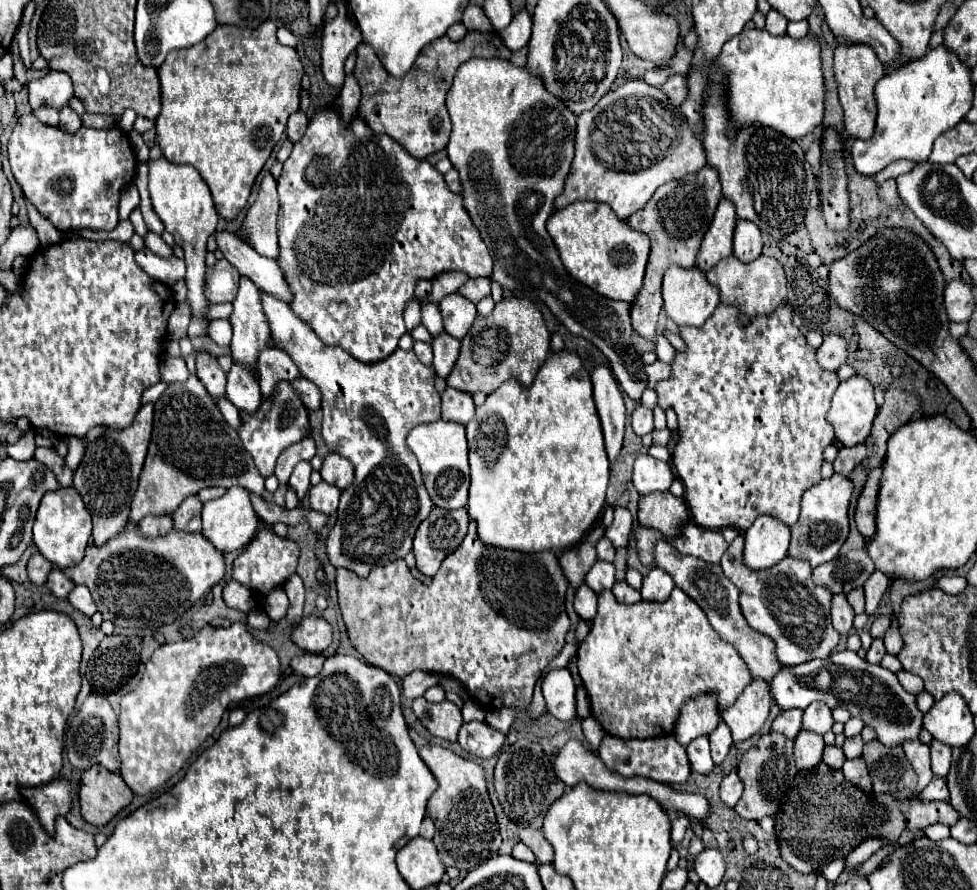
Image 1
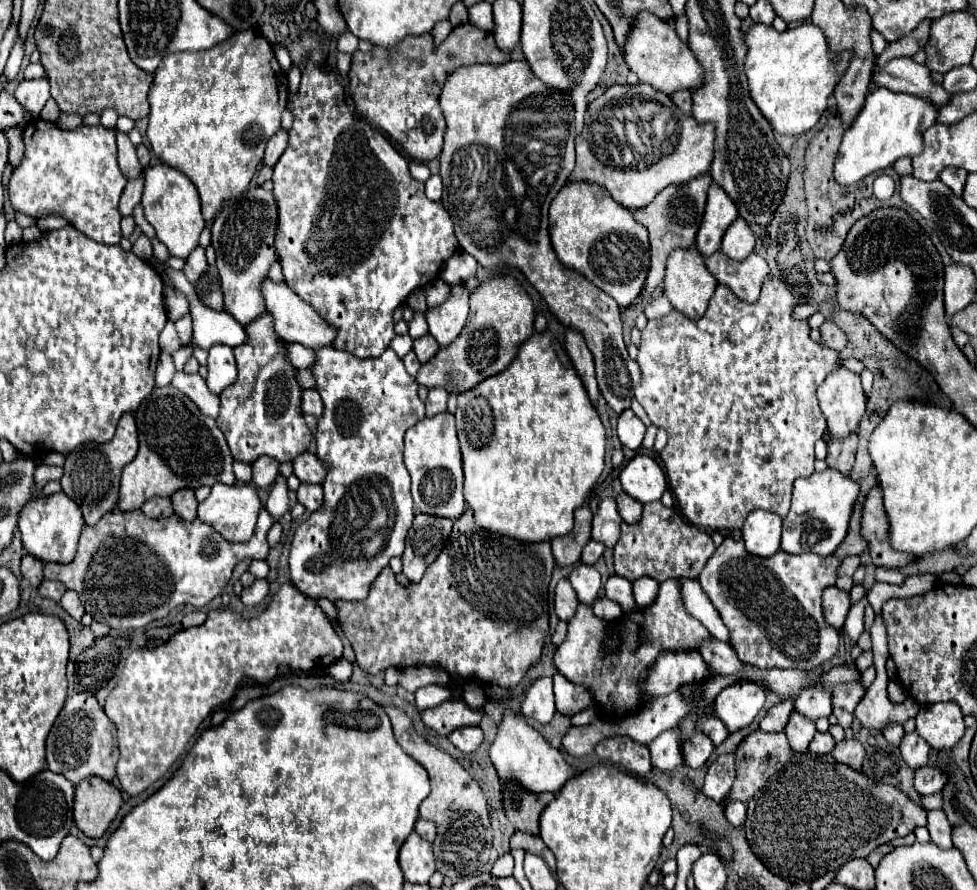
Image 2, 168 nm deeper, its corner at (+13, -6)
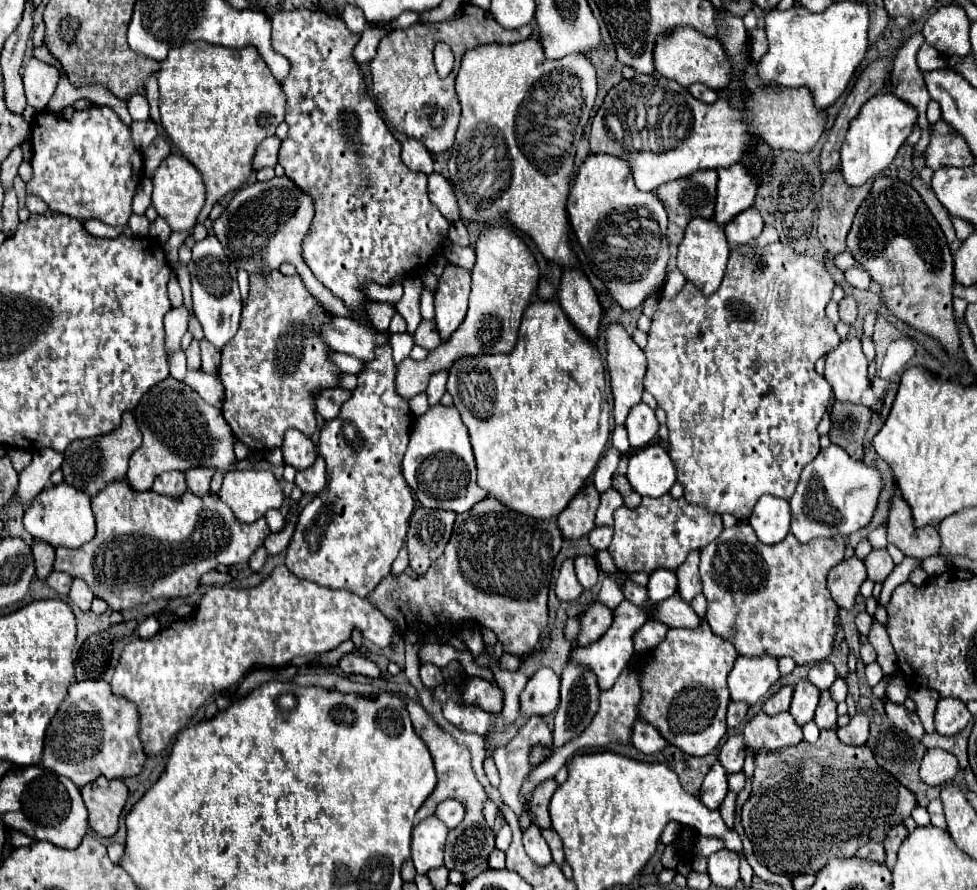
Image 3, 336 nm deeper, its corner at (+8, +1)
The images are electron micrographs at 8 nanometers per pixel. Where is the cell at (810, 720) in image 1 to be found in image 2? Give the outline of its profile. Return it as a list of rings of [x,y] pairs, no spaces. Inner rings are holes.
[[[807,689],[795,699],[795,711],[807,717],[809,721],[829,717],[831,697],[827,697],[827,693],[815,693],[815,689]]]

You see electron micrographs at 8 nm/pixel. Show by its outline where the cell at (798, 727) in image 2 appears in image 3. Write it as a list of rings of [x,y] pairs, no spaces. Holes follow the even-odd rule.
[[[802,678],[794,686],[790,714],[796,718],[796,722],[800,726],[814,718],[814,710],[816,710],[816,702],[818,700],[820,700],[820,692],[818,692],[818,688],[808,678]]]

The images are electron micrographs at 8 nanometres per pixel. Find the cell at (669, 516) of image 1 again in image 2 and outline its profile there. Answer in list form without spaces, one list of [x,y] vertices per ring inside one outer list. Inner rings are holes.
[[[619,493],[619,497],[615,501],[617,501],[617,511],[625,523],[637,523],[641,519],[643,505],[639,501],[629,497],[627,493]]]

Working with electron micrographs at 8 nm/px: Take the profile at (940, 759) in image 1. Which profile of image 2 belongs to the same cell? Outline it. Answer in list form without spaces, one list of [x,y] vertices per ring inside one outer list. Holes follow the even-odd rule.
[[[917,733],[905,735],[903,743],[901,743],[901,755],[905,759],[905,763],[915,771],[921,767],[929,765],[929,745],[927,741],[923,741]]]

